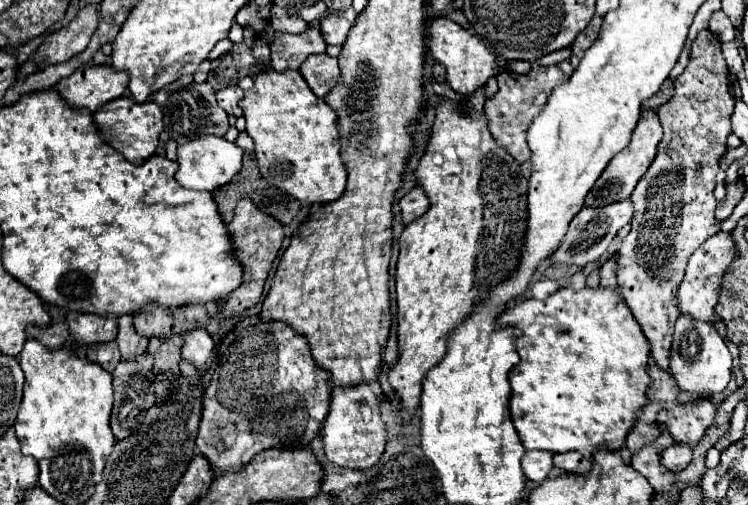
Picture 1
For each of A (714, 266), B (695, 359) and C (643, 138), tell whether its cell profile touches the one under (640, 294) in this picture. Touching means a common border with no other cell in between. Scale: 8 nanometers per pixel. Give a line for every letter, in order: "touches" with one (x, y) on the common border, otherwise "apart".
A: touches (685, 270)
B: touches (671, 342)
C: touches (655, 152)

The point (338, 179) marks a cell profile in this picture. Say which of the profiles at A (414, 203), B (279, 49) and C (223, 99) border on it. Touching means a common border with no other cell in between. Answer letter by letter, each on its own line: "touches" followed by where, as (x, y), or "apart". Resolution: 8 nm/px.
A: apart
B: touches (284, 70)
C: touches (240, 105)

